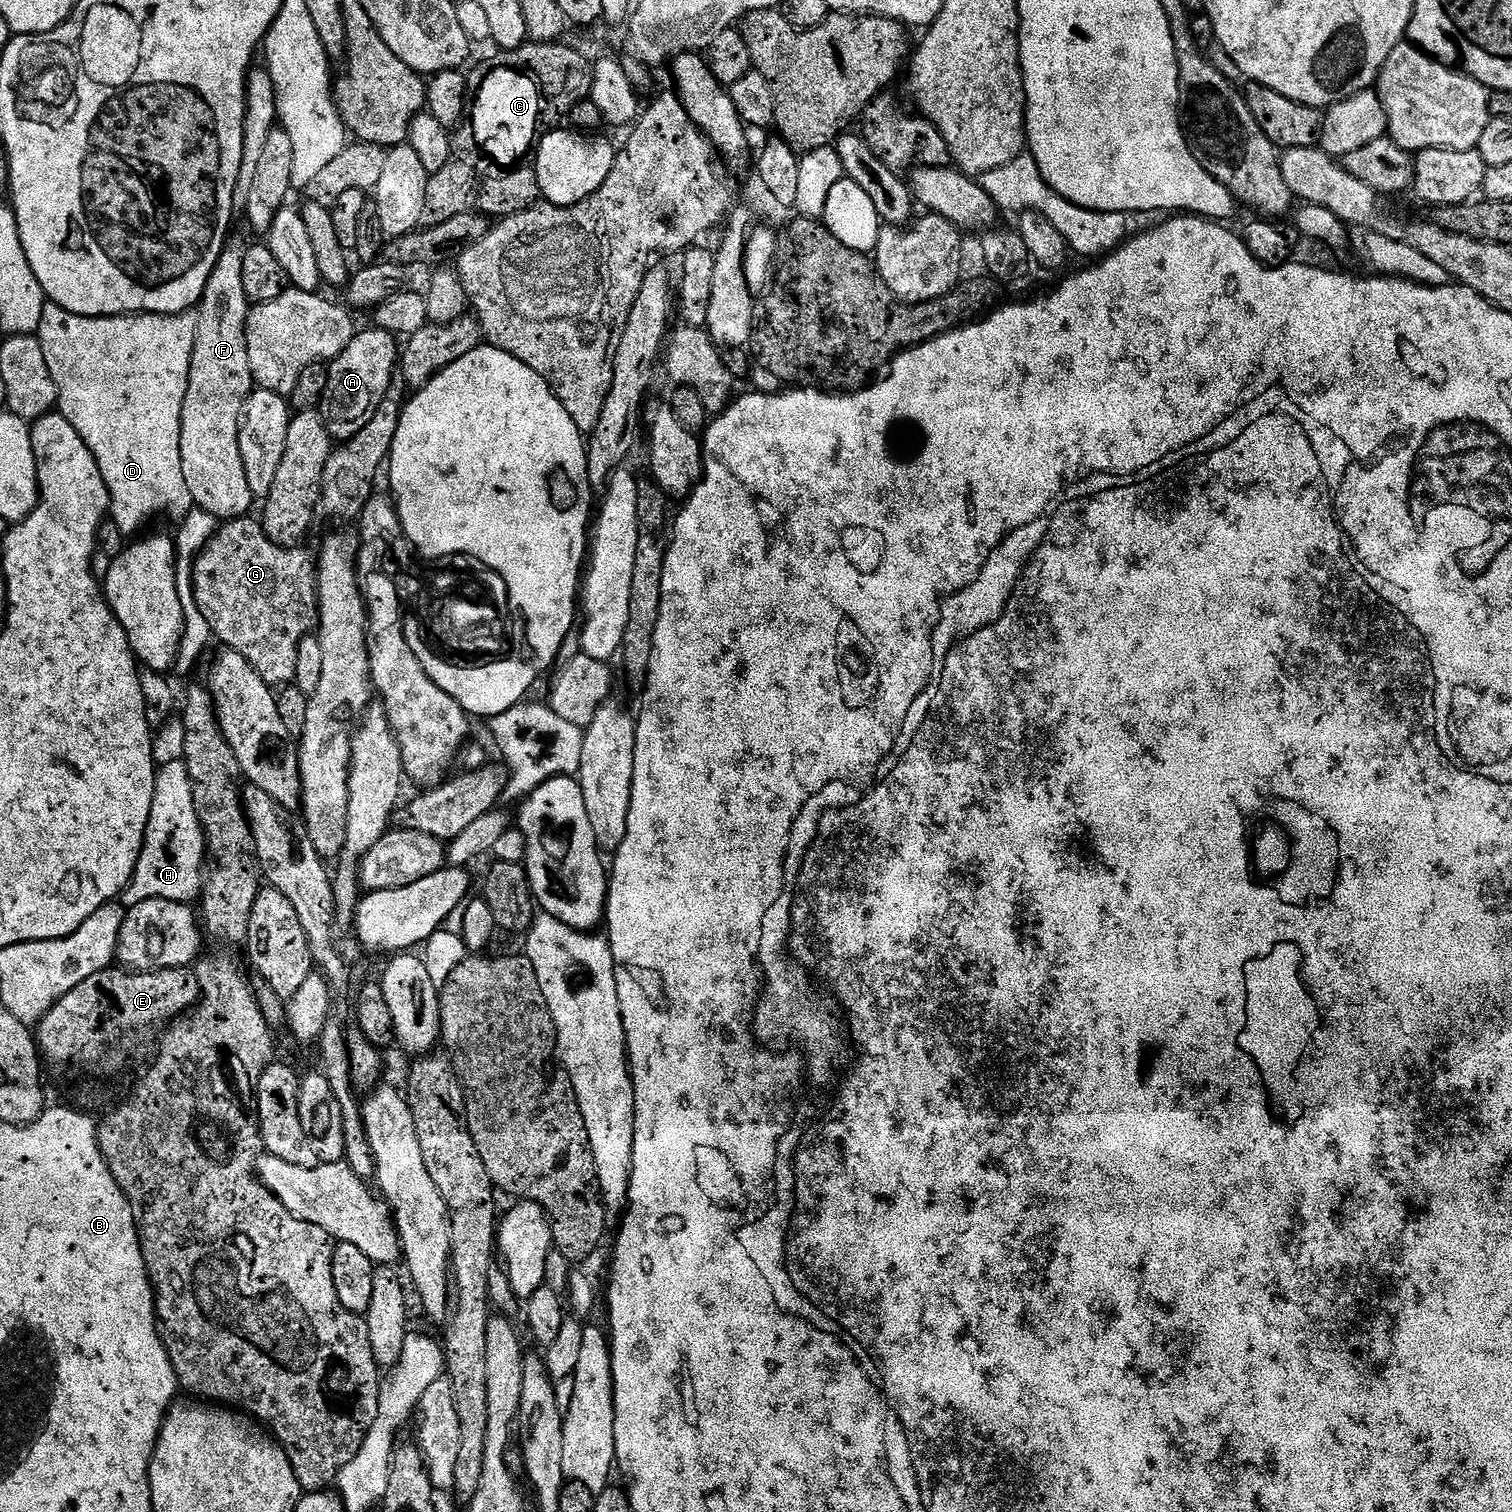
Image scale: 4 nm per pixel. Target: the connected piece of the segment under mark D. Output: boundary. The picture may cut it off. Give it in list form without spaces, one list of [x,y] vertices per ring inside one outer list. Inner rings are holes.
[[[51,302],[45,303],[42,310],[38,335],[42,354],[46,354],[46,366],[50,366],[50,378],[54,378],[58,390],[56,408],[78,430],[82,442],[90,446],[90,454],[94,454],[94,462],[98,462],[98,470],[102,470],[106,482],[110,519],[126,538],[143,533],[143,528],[160,511],[179,522],[194,507],[190,490],[186,490],[186,478],[182,478],[180,431],[195,333],[195,311],[179,312],[176,316],[153,312],[134,316],[79,316]]]

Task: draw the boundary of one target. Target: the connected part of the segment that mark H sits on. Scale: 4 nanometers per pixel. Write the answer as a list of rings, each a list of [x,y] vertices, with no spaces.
[[[184,761],[162,765],[156,774],[154,806],[150,806],[150,822],[138,866],[122,897],[125,909],[138,906],[150,898],[173,900],[179,904],[192,904],[202,896],[206,875],[206,845],[204,827],[200,825],[198,810],[194,806],[194,786]]]

